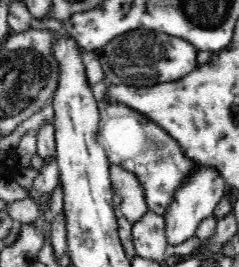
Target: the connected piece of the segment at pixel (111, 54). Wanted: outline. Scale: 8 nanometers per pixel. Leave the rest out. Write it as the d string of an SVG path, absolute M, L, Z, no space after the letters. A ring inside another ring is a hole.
M133 29L114 37L95 52L99 55L104 78L111 85L140 88L180 79L180 75L186 75L197 66L195 57L198 50L181 37L150 29Z

